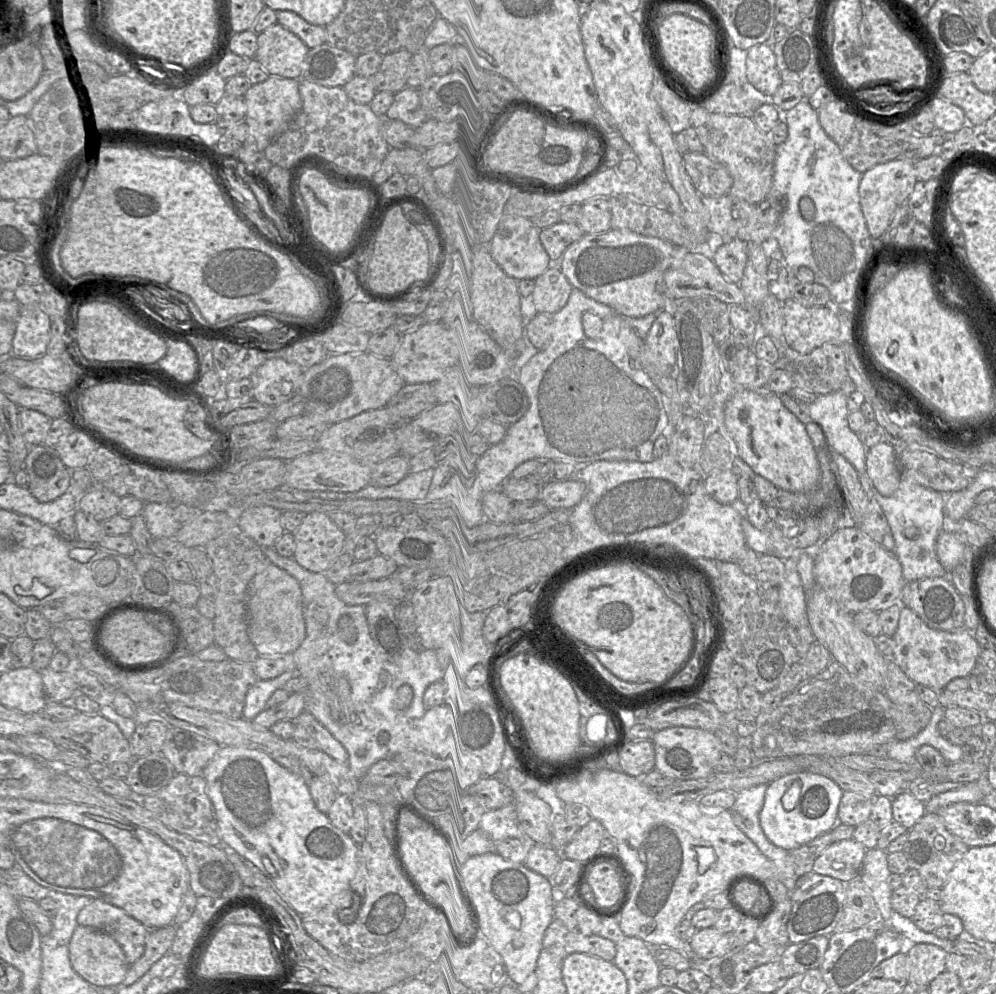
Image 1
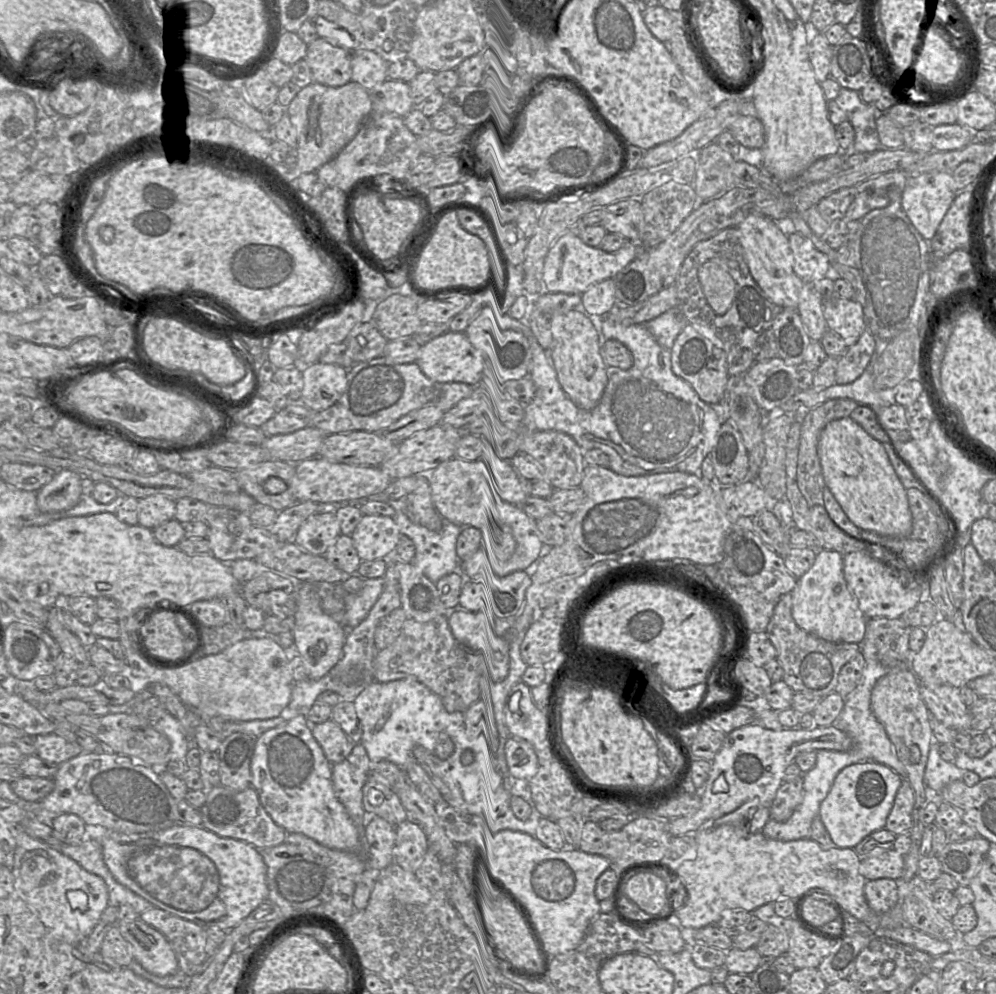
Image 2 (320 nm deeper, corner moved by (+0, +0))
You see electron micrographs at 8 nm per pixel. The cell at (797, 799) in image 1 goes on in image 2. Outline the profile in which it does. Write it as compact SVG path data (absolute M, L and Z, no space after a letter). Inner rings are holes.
M876 761L855 763L842 769L818 812L834 845L839 848L854 848L872 832L883 829L902 782L901 775Z

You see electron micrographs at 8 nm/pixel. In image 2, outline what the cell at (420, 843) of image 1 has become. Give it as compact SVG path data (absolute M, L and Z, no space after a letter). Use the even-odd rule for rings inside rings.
M481 861L478 864L477 889L480 901L480 910L487 931L493 937L501 953L515 966L533 975L541 976L549 969L548 958L535 936L526 916L512 899L493 888L490 884L490 875Z

